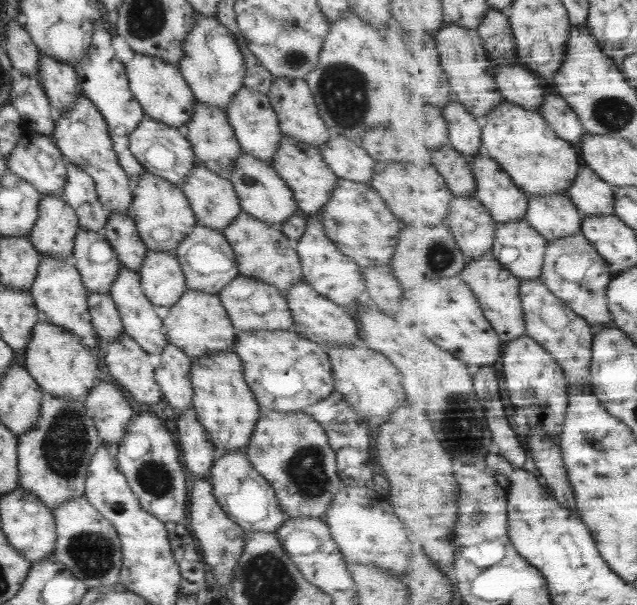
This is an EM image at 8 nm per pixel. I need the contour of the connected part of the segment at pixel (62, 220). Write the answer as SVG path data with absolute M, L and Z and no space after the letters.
M41 195L38 218L27 238L41 256L71 259L79 229L75 210L59 195Z

